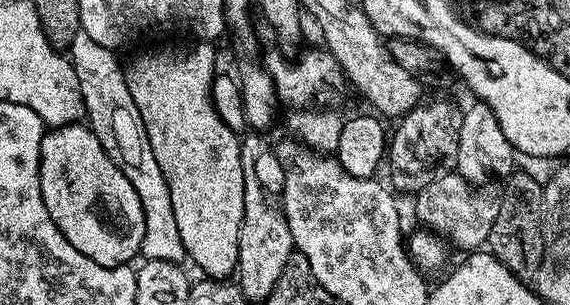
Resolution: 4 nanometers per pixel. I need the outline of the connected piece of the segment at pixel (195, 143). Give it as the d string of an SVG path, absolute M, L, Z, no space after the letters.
M193 41L188 45L190 47L161 47L158 51L145 51L135 56L129 67L127 63L124 68L125 80L131 101L135 101L135 109L139 109L151 153L155 153L155 161L167 181L171 209L175 209L175 225L179 225L179 237L183 240L188 262L193 262L202 276L224 280L237 270L239 229L243 225L241 139L238 132L223 125L211 101L211 85L218 70L214 44Z

